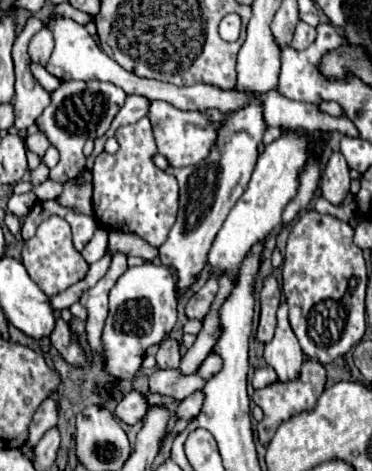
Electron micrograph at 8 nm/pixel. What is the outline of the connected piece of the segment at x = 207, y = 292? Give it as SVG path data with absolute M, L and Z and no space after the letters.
M210 277L206 281L206 285L188 299L188 303L186 303L186 317L202 321L206 317L210 305L212 305L212 301L214 301L216 291L218 291L218 279Z

